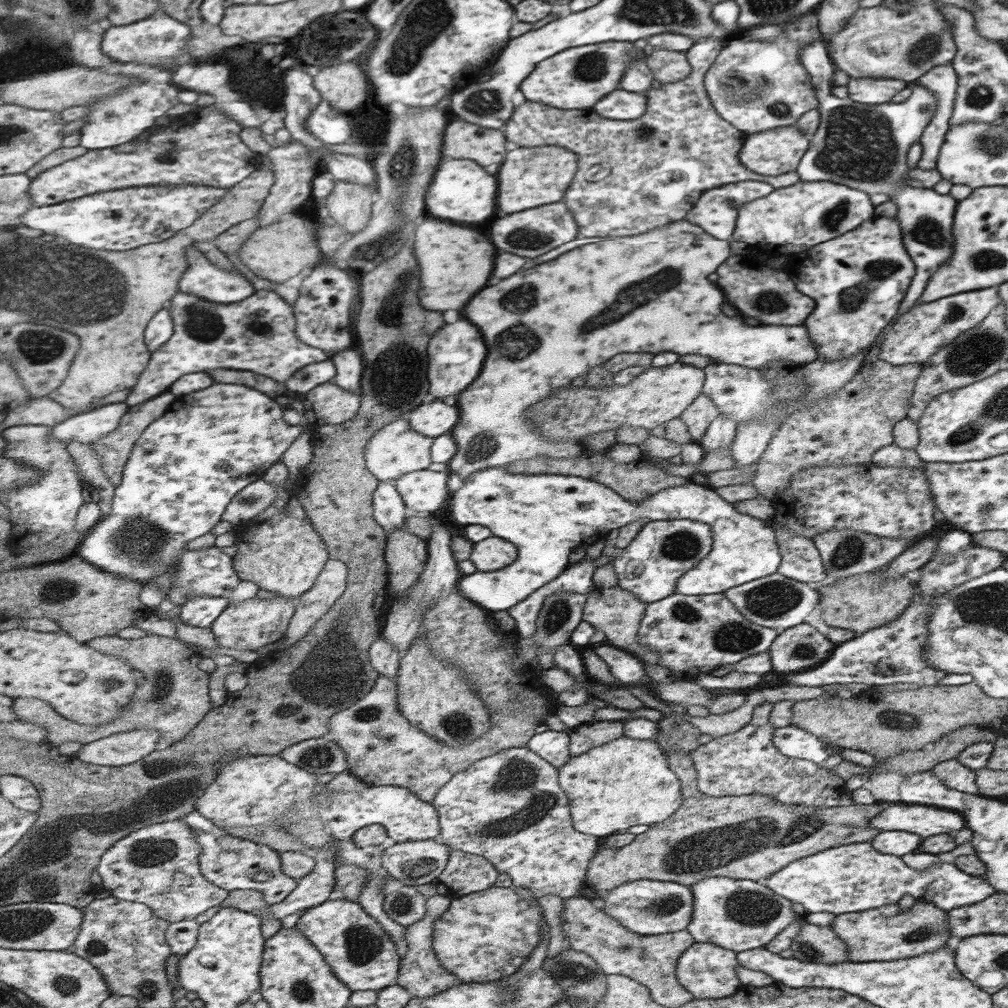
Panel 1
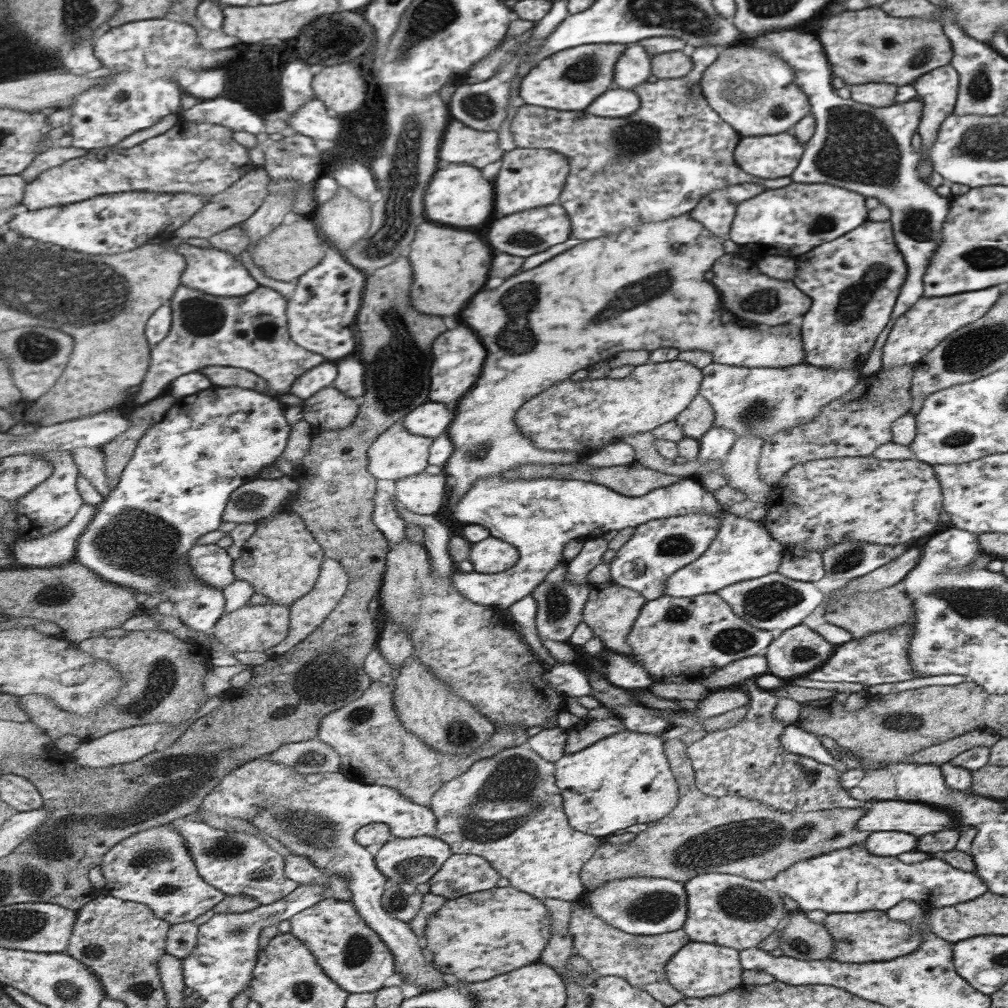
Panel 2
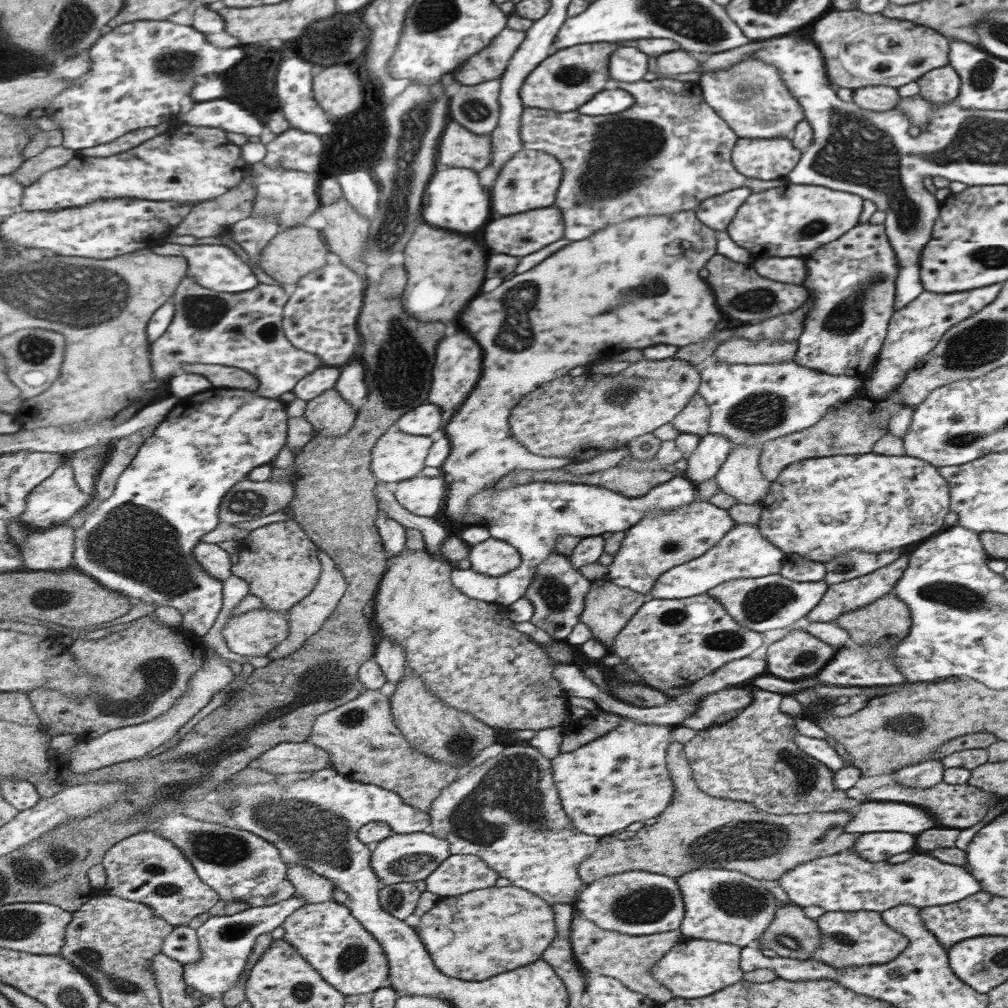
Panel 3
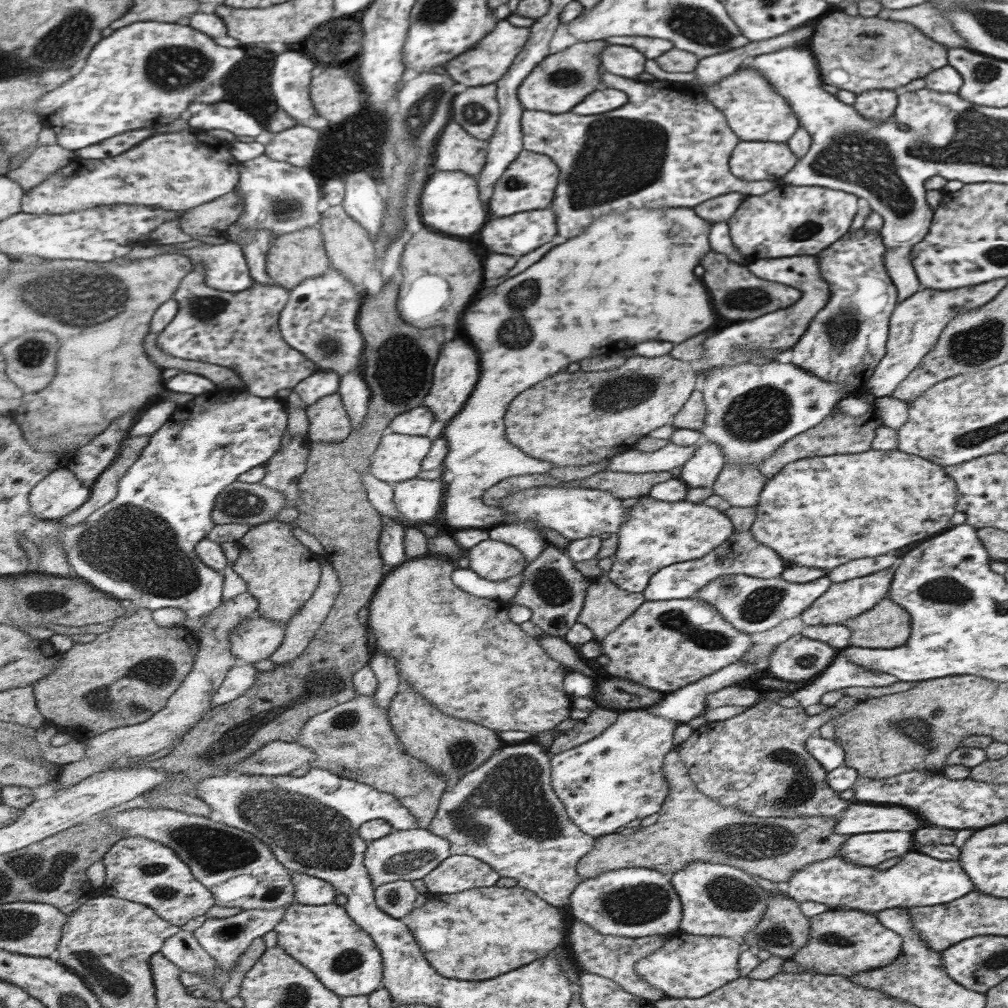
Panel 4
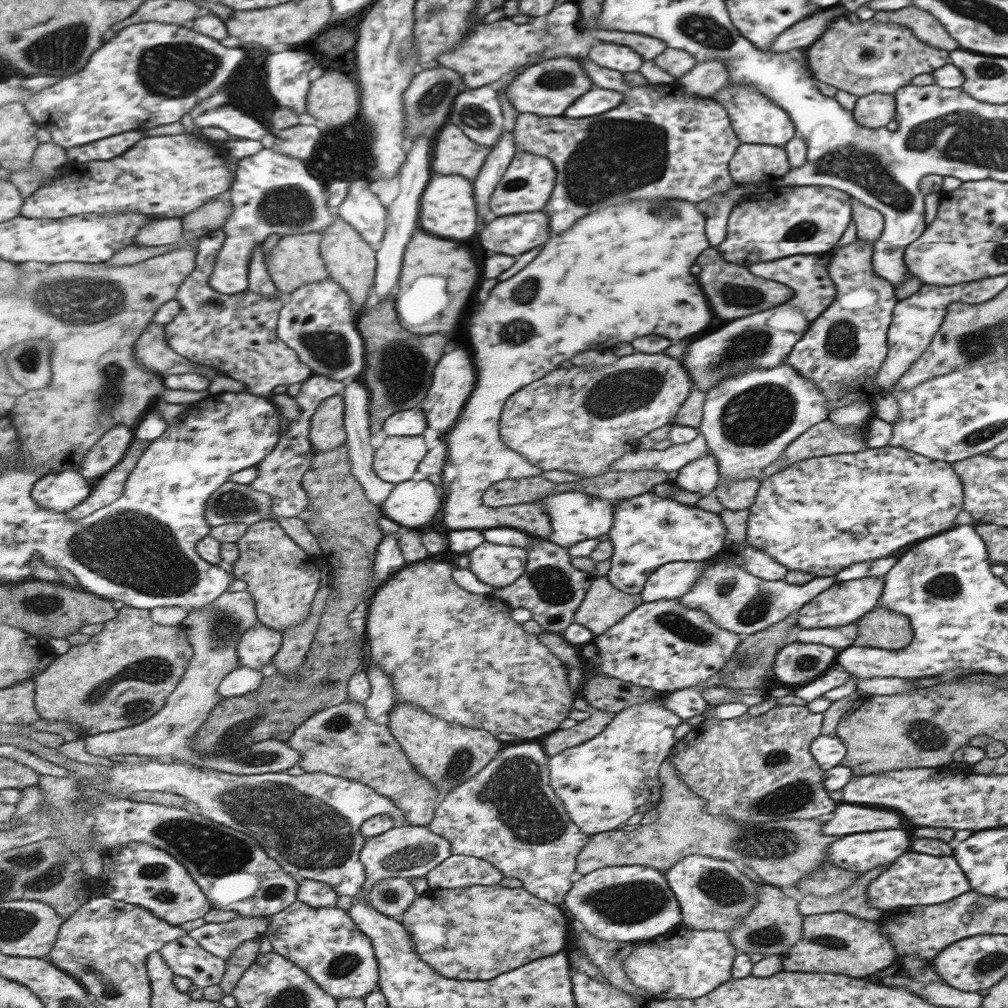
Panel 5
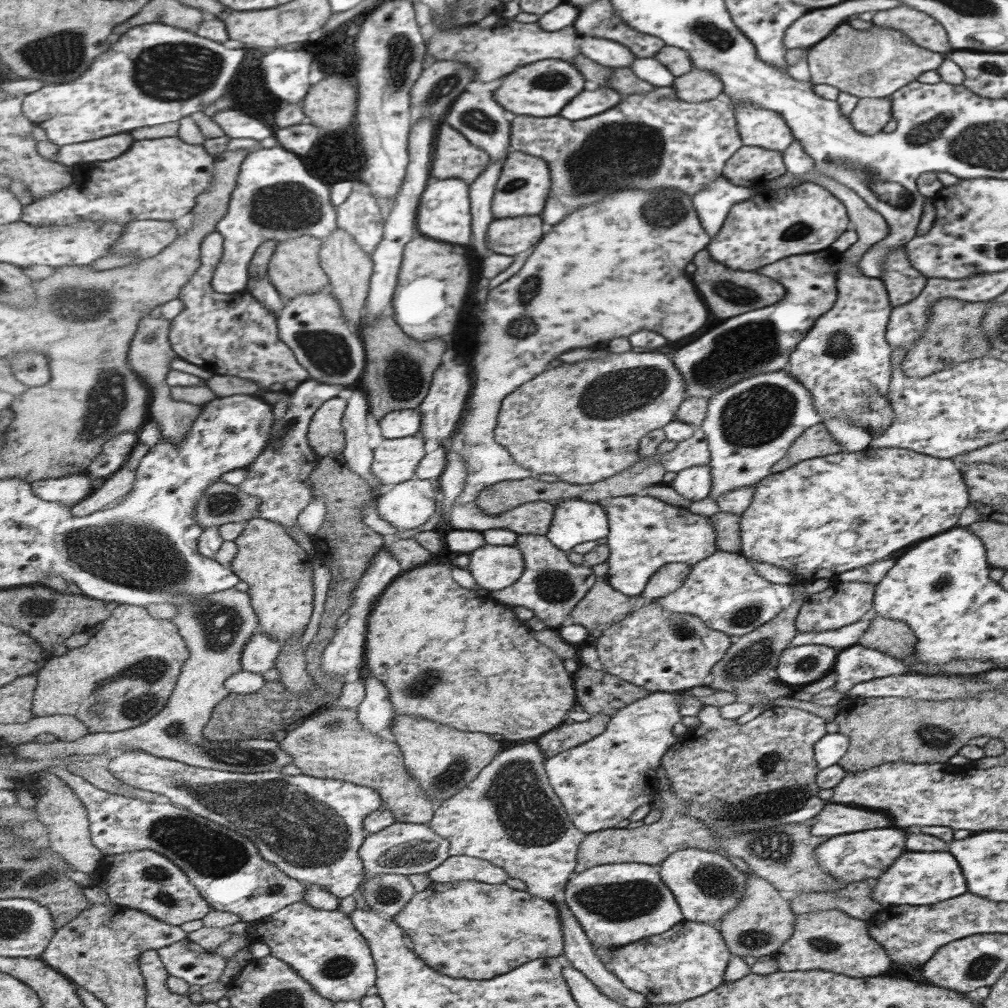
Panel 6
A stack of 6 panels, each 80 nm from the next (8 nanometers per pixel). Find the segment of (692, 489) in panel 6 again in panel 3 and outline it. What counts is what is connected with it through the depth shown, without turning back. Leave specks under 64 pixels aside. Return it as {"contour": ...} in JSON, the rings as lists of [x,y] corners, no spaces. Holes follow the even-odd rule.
{"contour":[[[705,433],[700,436],[695,450],[687,456],[687,468],[682,477],[689,479],[693,484],[714,478],[729,451],[728,438]]]}

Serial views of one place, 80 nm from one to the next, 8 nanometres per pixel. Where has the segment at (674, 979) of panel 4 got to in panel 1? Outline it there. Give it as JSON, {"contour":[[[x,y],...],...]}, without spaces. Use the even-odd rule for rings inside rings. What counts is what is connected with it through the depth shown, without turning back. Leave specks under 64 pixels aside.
{"contour":[[[694,942],[689,949],[678,958],[677,978],[697,1000],[711,1000],[731,996],[741,986],[736,975],[736,952],[708,943]]]}

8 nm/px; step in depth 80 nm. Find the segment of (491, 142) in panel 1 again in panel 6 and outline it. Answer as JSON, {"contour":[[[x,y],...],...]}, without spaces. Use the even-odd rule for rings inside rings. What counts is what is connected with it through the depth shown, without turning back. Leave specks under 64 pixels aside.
{"contour":[[[446,122],[439,126],[437,146],[434,151],[433,176],[463,178],[469,184],[488,168],[491,155],[480,146],[473,144],[461,131]]]}

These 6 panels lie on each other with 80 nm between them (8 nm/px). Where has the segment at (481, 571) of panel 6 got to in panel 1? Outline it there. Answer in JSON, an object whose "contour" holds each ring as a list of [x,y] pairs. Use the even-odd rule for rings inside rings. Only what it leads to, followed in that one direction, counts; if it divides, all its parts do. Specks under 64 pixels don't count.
{"contour":[[[491,536],[491,538],[475,543],[470,560],[477,570],[491,573],[512,565],[518,559],[519,554],[518,546],[513,542]]]}

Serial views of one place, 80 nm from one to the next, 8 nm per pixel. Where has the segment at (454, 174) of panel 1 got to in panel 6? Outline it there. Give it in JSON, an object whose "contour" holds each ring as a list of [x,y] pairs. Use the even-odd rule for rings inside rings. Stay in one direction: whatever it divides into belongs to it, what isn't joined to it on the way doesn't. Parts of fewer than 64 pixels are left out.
{"contour":[[[433,178],[423,193],[419,207],[419,230],[435,240],[451,242],[451,244],[471,244],[473,236],[473,216],[471,216],[471,198],[469,184],[451,178],[439,180]]]}

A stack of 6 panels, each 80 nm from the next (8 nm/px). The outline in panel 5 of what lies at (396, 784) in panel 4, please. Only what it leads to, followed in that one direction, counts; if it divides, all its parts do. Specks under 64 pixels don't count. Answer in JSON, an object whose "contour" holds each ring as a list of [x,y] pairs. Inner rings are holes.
{"contour":[[[347,701],[315,713],[294,732],[287,743],[302,752],[298,766],[305,772],[327,773],[365,783],[393,799],[395,808],[403,811],[410,825],[432,825],[443,794],[411,762],[390,725],[368,717],[365,703]]]}

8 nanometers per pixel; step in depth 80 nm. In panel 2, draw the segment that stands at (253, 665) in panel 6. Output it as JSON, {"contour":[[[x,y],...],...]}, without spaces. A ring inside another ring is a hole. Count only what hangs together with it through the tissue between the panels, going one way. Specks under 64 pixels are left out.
{"contour":[[[247,603],[231,614],[225,614],[213,629],[214,636],[225,646],[226,652],[266,652],[288,637],[292,607],[277,603],[252,605]]]}

